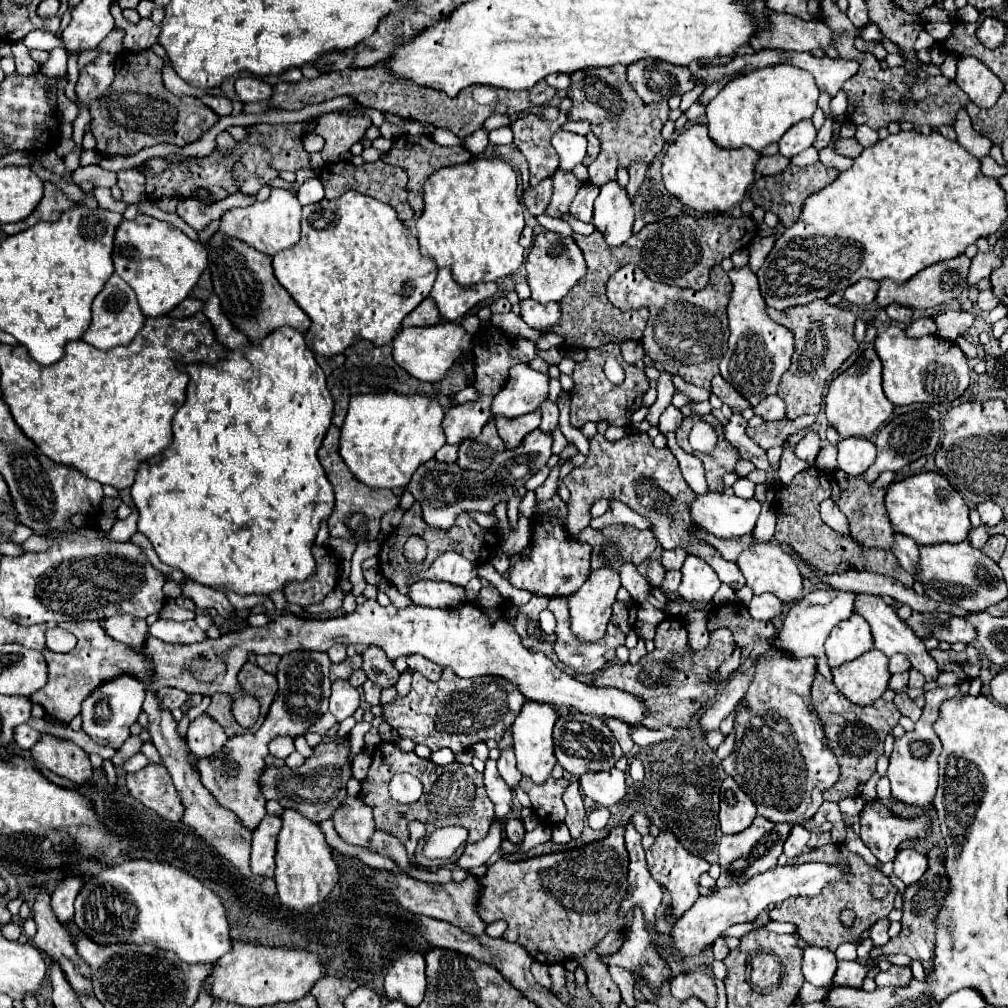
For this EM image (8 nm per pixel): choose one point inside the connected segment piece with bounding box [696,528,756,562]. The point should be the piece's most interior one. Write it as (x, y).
(730, 549)

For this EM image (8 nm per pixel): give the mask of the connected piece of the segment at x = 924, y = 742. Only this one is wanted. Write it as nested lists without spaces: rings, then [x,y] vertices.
[[[938,686],[934,690],[926,692],[926,704],[922,708],[922,716],[916,722],[916,728],[912,732],[906,732],[900,740],[894,742],[894,750],[890,756],[888,766],[888,778],[892,784],[892,796],[904,804],[910,806],[922,806],[928,808],[932,804],[932,798],[936,794],[936,780],[938,780],[938,758],[942,754],[940,738],[932,730],[936,718],[940,716],[940,706],[958,694],[958,686]]]

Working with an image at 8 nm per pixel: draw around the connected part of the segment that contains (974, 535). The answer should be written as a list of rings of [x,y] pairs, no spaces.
[[[980,525],[972,528],[968,537],[974,548],[982,549],[992,534],[994,534],[994,530],[992,530],[992,528],[987,528],[984,525]]]

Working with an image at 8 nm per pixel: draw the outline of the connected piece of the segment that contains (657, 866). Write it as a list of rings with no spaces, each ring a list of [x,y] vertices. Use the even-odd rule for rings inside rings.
[[[662,832],[658,838],[656,838],[656,844],[646,852],[646,860],[648,860],[648,870],[652,874],[652,878],[656,882],[660,882],[672,896],[672,918],[680,918],[684,914],[684,910],[688,910],[696,898],[700,898],[700,876],[704,872],[708,872],[708,862],[704,858],[698,858],[698,856],[692,856],[688,850],[682,848],[682,844],[676,840],[674,834],[670,832]]]

